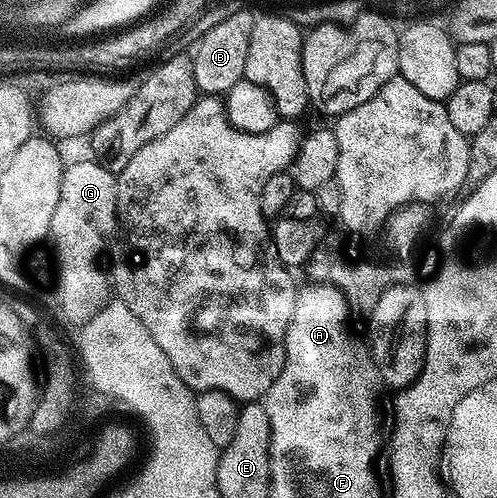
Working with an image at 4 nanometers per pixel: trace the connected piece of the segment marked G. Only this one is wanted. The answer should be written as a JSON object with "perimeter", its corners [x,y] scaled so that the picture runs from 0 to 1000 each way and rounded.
{"perimeter":[[[189,319],[151,323],[127,343],[123,392],[115,400],[115,424],[107,424],[107,448],[99,470],[107,488],[107,548],[119,554],[117,624],[131,624],[135,637],[151,637],[151,657],[165,657],[173,645],[187,641],[203,616],[225,602],[227,582],[221,554],[199,534],[199,514],[215,492],[215,482],[235,468],[235,376],[233,349],[221,347],[209,331]]]}

